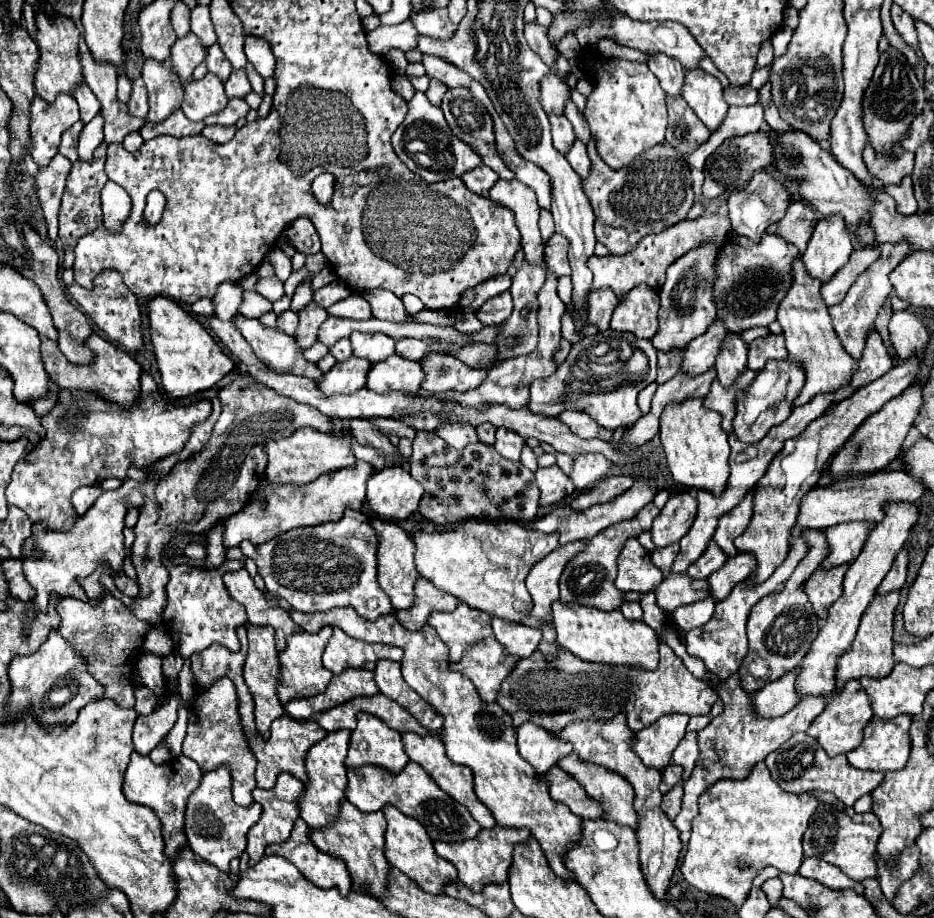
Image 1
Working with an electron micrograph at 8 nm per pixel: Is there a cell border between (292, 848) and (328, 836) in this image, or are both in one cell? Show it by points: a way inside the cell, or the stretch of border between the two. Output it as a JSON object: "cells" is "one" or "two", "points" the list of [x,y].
{"cells":"two","points":[[310,828],[309,835],[311,841],[321,851],[324,851],[324,854],[335,855],[336,858],[341,858],[348,871]]}

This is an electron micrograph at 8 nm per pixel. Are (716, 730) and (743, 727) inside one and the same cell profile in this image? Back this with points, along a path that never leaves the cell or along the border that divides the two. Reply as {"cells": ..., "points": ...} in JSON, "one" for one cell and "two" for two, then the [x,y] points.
{"cells":"one","points":[[732,737]]}

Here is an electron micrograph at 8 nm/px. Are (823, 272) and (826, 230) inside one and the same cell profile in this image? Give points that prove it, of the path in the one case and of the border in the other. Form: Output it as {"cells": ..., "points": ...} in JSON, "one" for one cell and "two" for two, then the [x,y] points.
{"cells":"one","points":[[827,253]]}

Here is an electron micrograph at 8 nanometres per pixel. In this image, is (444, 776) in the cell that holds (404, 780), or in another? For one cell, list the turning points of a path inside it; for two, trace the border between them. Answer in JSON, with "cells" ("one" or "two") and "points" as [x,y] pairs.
{"cells":"two","points":[[410,760],[418,763],[449,797],[452,797],[457,803],[464,805],[473,816],[473,819],[482,828]]}

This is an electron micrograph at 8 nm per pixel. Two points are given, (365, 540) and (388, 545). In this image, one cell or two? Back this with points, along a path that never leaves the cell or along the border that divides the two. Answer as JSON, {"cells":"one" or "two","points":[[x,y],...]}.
{"cells":"two","points":[[369,515],[369,523],[375,530],[379,540],[376,554],[377,581],[384,594],[387,594],[393,610]]}

